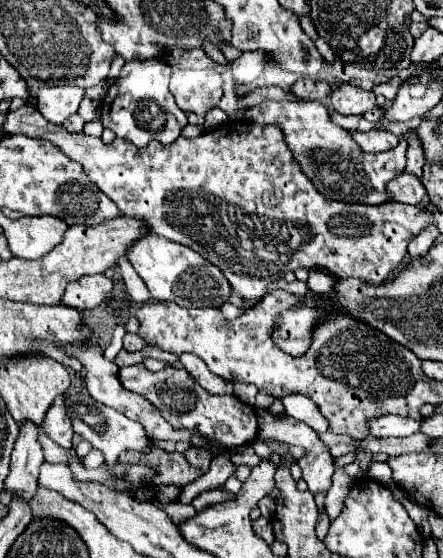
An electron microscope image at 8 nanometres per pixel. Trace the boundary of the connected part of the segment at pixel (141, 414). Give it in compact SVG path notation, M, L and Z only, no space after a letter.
M90 339L90 343L86 343L86 347L60 347L60 349L64 349L64 351L68 353L68 357L78 359L78 361L82 363L82 367L86 369L84 383L86 383L88 393L90 393L98 403L104 403L104 405L108 405L108 407L112 407L112 409L124 413L128 419L142 423L142 427L144 427L146 435L150 435L150 439L162 439L162 441L190 441L192 445L204 447L204 449L208 449L208 451L212 451L212 453L218 453L218 451L220 451L218 447L208 445L196 431L174 431L174 429L166 423L166 419L160 415L160 411L158 411L150 401L142 399L140 395L134 395L132 391L126 391L126 389L122 387L122 383L118 381L118 365L116 365L114 361L110 361L110 359L104 357L104 349L102 349L102 345L100 345L96 339Z

